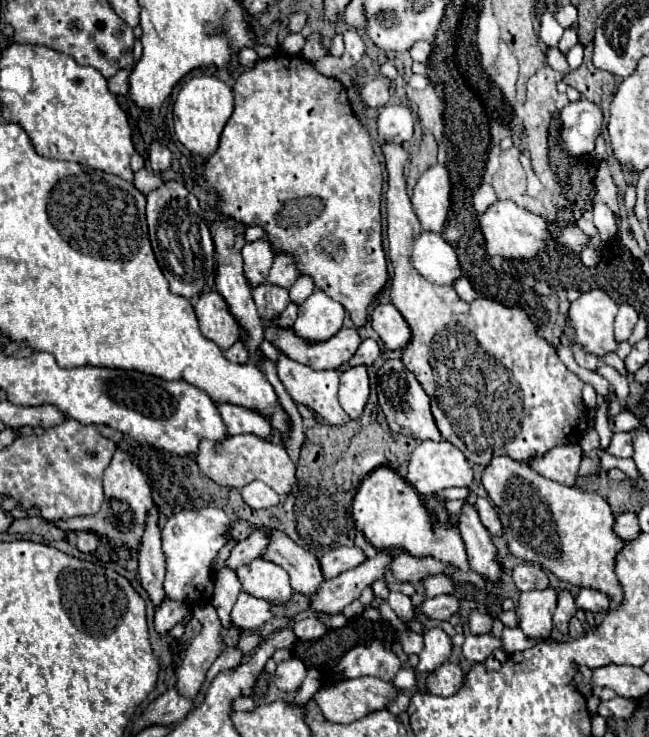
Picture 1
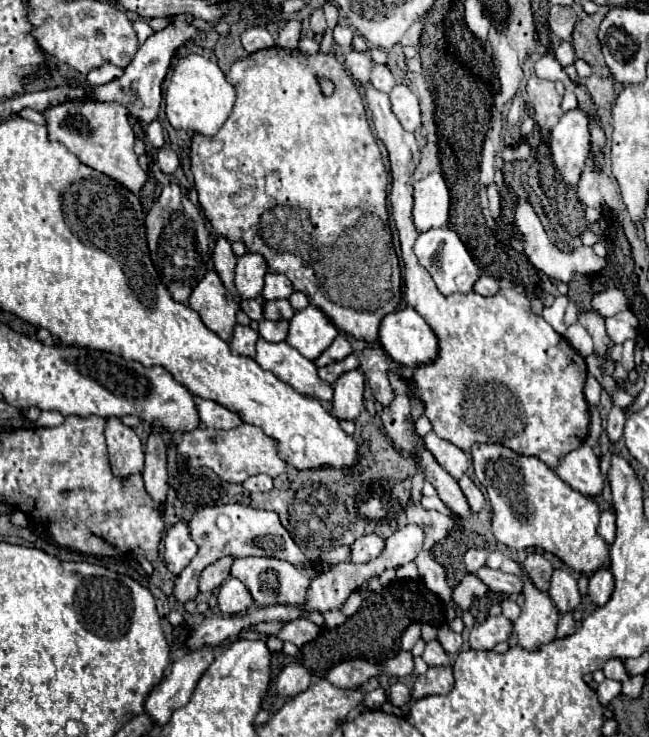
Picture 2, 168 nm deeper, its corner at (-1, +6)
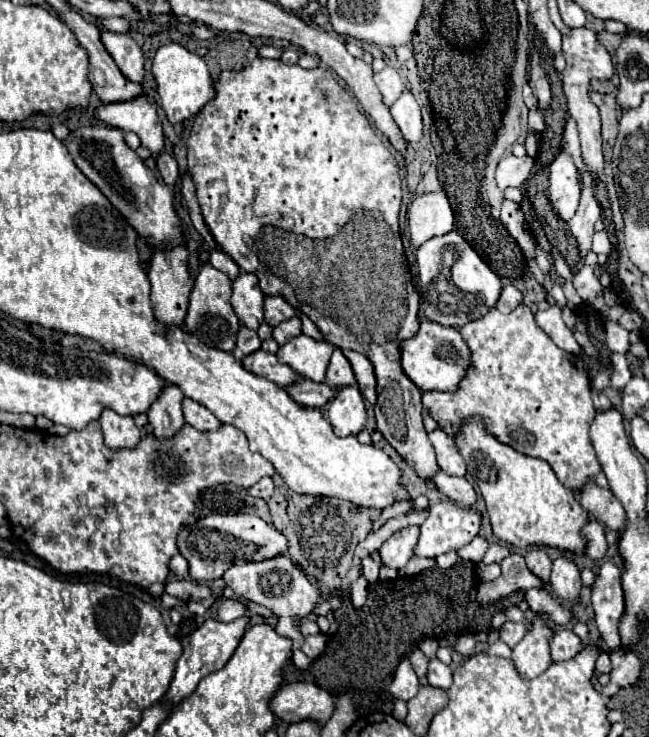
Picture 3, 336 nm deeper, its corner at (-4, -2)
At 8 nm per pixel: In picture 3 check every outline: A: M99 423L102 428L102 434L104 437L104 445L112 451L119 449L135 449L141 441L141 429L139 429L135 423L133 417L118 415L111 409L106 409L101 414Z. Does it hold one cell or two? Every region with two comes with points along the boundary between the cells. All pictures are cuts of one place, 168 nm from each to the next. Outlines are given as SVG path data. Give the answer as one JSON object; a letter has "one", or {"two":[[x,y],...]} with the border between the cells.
{"A":"one"}

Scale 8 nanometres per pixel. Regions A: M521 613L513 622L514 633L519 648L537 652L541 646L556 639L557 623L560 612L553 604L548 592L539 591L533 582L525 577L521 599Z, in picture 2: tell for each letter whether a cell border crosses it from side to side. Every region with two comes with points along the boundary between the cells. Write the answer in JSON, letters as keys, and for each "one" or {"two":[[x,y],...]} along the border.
{"A":"one"}

